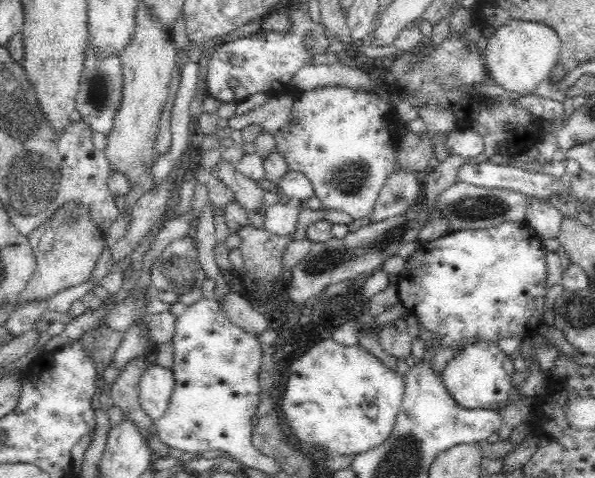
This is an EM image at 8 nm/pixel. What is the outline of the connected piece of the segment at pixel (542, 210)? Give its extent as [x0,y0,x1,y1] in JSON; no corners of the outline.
[526,205,563,239]

